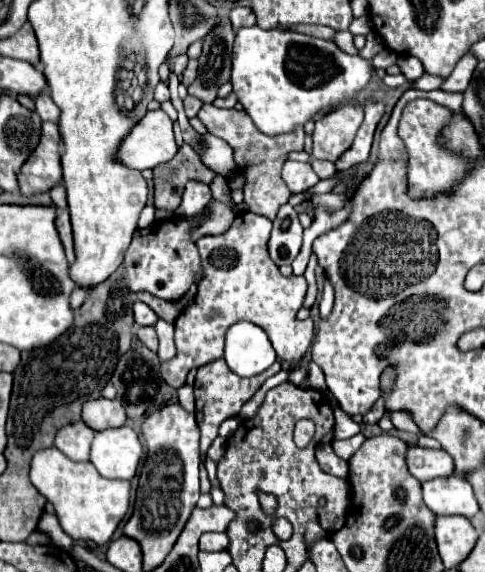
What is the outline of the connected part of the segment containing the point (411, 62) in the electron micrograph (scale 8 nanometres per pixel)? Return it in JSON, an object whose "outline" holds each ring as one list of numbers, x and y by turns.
{"outline":[[398,55,396,65,400,67,402,75,404,75,408,81,416,81,416,79,420,79,422,73,424,73,422,63,420,63,416,57,412,57,412,55]]}

